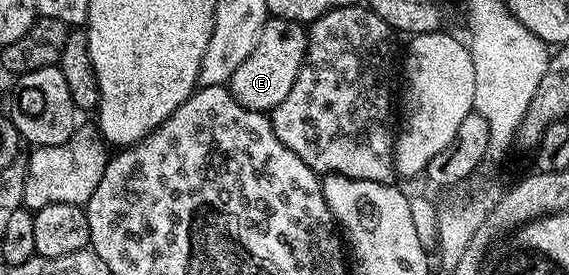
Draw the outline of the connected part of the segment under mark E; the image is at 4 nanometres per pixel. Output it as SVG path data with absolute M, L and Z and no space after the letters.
M270 17L261 29L251 56L247 56L229 78L227 89L233 93L233 99L243 104L243 108L262 112L271 112L283 104L287 92L291 92L291 84L295 84L299 76L299 68L305 63L308 43L309 35L302 23Z

